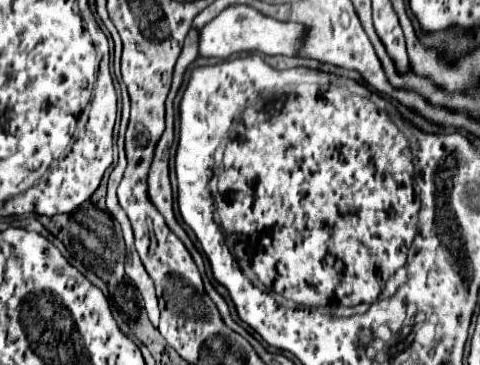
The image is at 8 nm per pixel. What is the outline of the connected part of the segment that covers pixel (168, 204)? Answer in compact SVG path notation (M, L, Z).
M168 99L166 101L166 129L156 143L152 165L148 171L148 199L162 213L166 225L186 245L186 249L196 249L194 243L184 233L184 229L180 227L180 223L176 221L174 211L172 211L172 187L168 179L168 157L170 157L168 149L172 141L174 141L174 99Z

